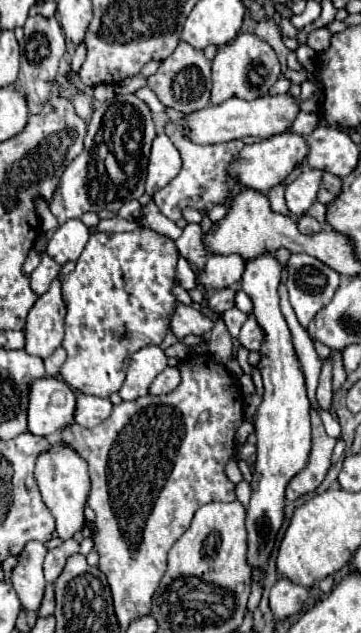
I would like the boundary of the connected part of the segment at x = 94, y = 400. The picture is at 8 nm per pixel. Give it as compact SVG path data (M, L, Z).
M78 395L78 407L76 407L76 423L82 427L98 425L100 421L108 419L112 413L110 399L94 397L94 395Z

